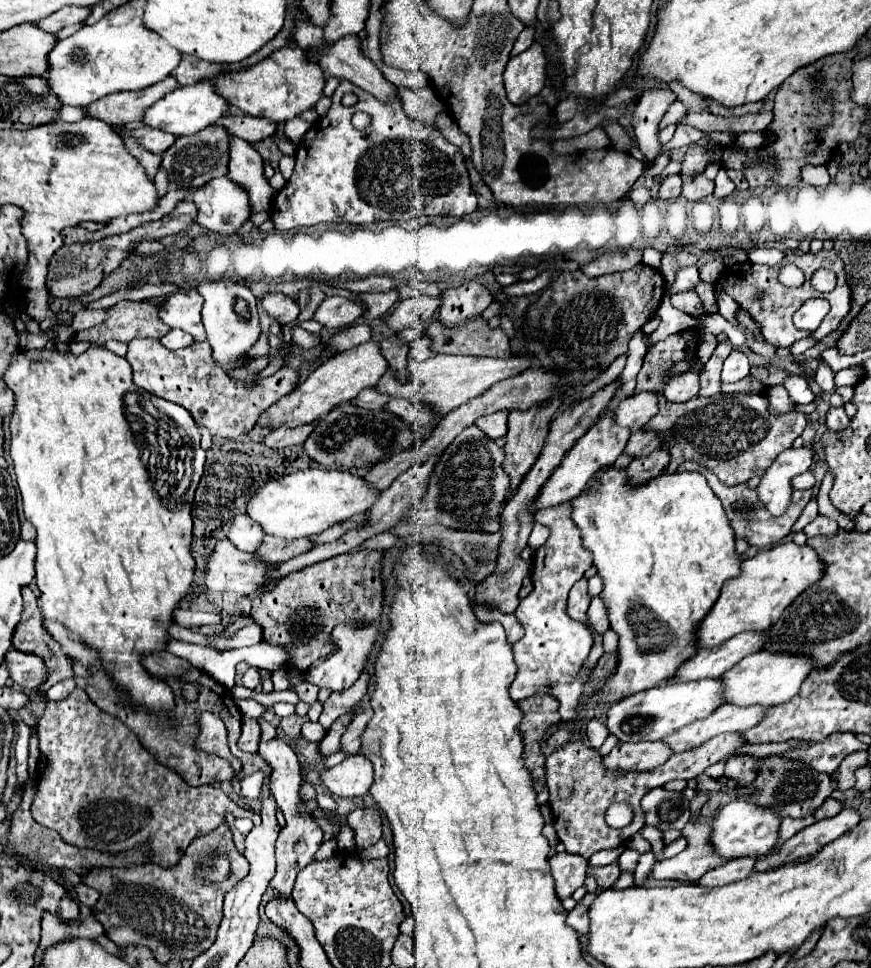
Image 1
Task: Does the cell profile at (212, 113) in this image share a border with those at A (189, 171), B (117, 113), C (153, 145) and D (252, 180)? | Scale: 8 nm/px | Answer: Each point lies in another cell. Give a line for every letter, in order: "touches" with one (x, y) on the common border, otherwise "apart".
A: touches (197, 131)
B: touches (158, 100)
C: touches (162, 129)
D: apart

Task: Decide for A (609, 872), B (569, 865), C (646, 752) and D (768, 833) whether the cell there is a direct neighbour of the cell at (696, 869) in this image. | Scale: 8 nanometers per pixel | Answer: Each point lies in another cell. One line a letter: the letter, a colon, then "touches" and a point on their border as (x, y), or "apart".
A: apart
B: apart
C: apart
D: touches (713, 845)

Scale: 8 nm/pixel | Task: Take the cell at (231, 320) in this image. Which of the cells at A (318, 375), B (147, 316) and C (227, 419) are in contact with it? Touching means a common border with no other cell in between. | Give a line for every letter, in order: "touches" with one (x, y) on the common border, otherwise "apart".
A: apart
B: apart
C: touches (214, 359)

